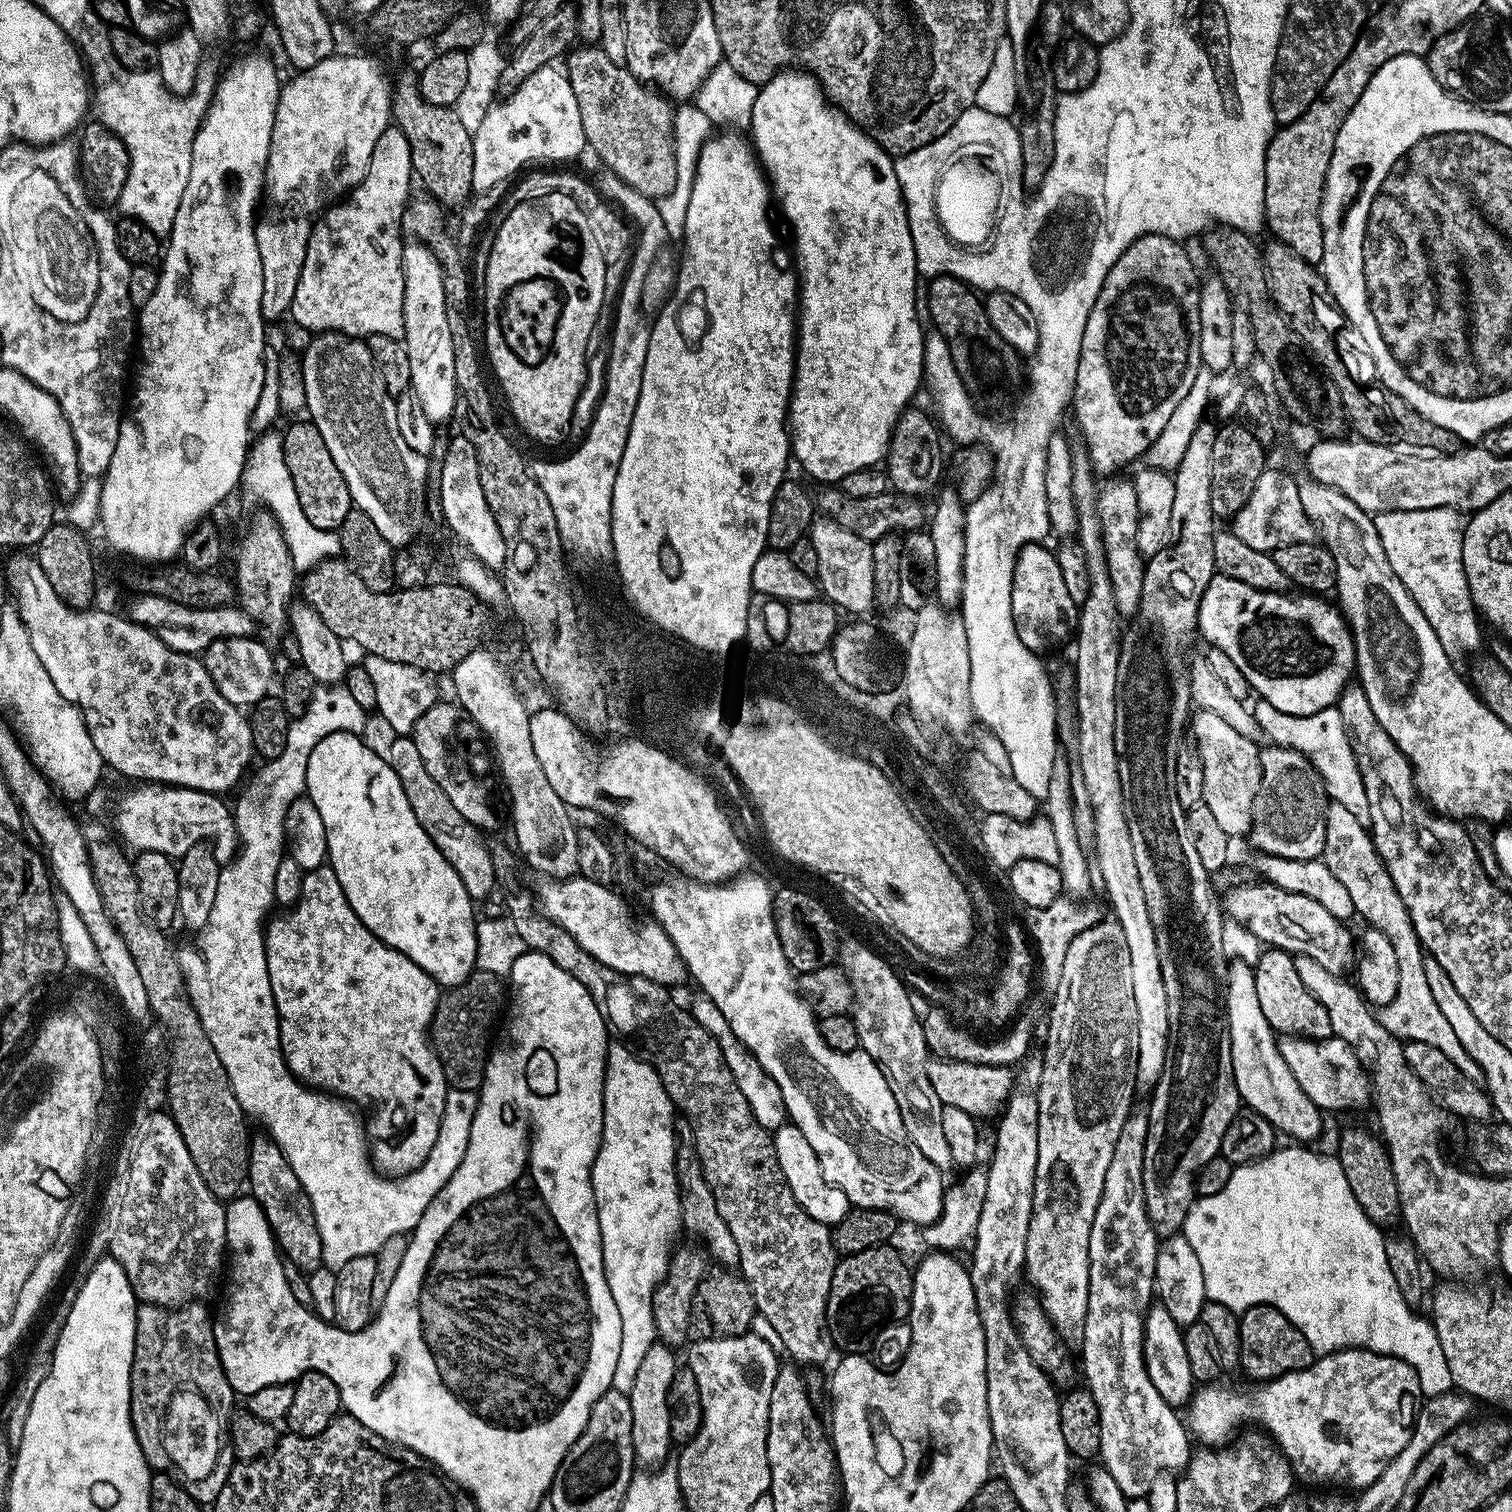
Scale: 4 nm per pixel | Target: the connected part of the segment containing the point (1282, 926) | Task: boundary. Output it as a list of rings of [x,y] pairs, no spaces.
[[[1267,882],[1240,884],[1222,896],[1222,908],[1227,919],[1233,924],[1240,924],[1261,945],[1268,948],[1280,948],[1296,956],[1309,956],[1320,963],[1330,974],[1338,977],[1354,964],[1354,936],[1348,933],[1349,925],[1343,920],[1334,918],[1326,906],[1306,898],[1306,894],[1290,894]]]

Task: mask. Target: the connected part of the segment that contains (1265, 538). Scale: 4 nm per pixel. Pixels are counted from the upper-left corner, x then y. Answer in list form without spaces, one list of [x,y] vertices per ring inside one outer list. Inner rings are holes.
[[[1272,466],[1265,467],[1246,506],[1242,506],[1242,510],[1236,512],[1230,530],[1235,536],[1242,538],[1246,546],[1269,554],[1276,548],[1294,542],[1313,542],[1318,536],[1316,525],[1308,517],[1306,510],[1302,510],[1299,483]]]

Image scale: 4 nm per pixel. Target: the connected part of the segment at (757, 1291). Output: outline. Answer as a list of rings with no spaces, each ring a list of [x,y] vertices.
[[[504,844],[491,845],[492,861],[494,862],[494,874],[496,875],[497,885],[502,889],[508,897],[505,898],[504,904],[507,915],[511,917],[514,926],[518,926],[518,934],[522,934],[522,942],[525,949],[537,952],[538,954],[546,954],[546,958],[550,958],[550,962],[554,962],[554,966],[562,966],[562,970],[566,970],[566,974],[570,974],[570,978],[578,978],[578,982],[582,982],[582,986],[586,986],[586,994],[590,994],[590,998],[594,998],[594,1006],[598,1006],[598,1014],[602,1014],[604,1024],[608,1028],[609,1033],[619,1043],[628,1045],[641,1060],[654,1066],[654,1070],[658,1074],[658,1078],[662,1078],[662,1086],[666,1090],[668,1097],[672,1099],[673,1105],[678,1109],[679,1115],[687,1120],[690,1130],[692,1131],[692,1143],[696,1145],[696,1153],[702,1162],[702,1170],[706,1182],[710,1186],[710,1190],[714,1194],[714,1202],[718,1202],[718,1214],[722,1214],[722,1222],[726,1222],[726,1226],[730,1226],[730,1234],[734,1234],[734,1242],[738,1242],[738,1254],[740,1255],[740,1263],[738,1265],[739,1271],[742,1273],[745,1280],[752,1287],[754,1294],[754,1302],[756,1303],[756,1311],[770,1327],[776,1331],[776,1336],[780,1339],[779,1347],[789,1352],[791,1359],[800,1366],[824,1366],[828,1360],[828,1355],[834,1352],[834,1345],[832,1343],[832,1336],[828,1332],[828,1319],[826,1318],[826,1306],[828,1305],[828,1295],[830,1294],[830,1286],[834,1278],[834,1270],[836,1269],[836,1261],[838,1253],[832,1244],[832,1230],[829,1225],[818,1222],[814,1218],[810,1218],[810,1214],[806,1214],[806,1210],[802,1210],[802,1206],[794,1198],[794,1194],[790,1190],[790,1186],[786,1182],[786,1178],[782,1174],[782,1170],[778,1166],[778,1158],[776,1151],[772,1145],[773,1133],[769,1129],[763,1128],[759,1122],[754,1118],[754,1114],[750,1110],[750,1102],[746,1102],[746,1094],[742,1094],[742,1090],[738,1086],[738,1082],[734,1078],[734,1074],[726,1066],[722,1050],[718,1046],[715,1038],[705,1030],[692,1016],[691,1011],[687,1007],[679,1008],[678,1005],[672,1001],[672,996],[667,987],[662,984],[655,984],[652,980],[637,979],[633,982],[629,977],[622,975],[620,972],[610,970],[610,966],[602,966],[602,962],[598,962],[598,958],[594,958],[590,954],[586,954],[586,950],[582,950],[578,946],[578,942],[574,942],[574,938],[570,938],[570,934],[566,934],[566,930],[562,930],[562,926],[558,926],[554,922],[550,922],[545,916],[538,914],[537,905],[534,903],[534,896],[531,891],[528,892],[524,888],[520,888],[520,880],[516,877],[516,860],[518,864],[518,856],[511,847],[507,848]]]

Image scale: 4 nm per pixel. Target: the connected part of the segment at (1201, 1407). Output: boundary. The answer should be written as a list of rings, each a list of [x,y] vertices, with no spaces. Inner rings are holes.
[[[1343,1348],[1341,1352],[1321,1355],[1313,1359],[1309,1368],[1261,1383],[1257,1392],[1220,1383],[1197,1387],[1186,1405],[1187,1427],[1195,1439],[1197,1436],[1201,1440],[1201,1445],[1227,1445],[1241,1431],[1239,1428],[1243,1426],[1244,1420],[1261,1420],[1268,1427],[1267,1435],[1275,1441],[1291,1464],[1297,1481],[1305,1480],[1308,1484],[1349,1484],[1355,1490],[1363,1490],[1374,1483],[1382,1470],[1386,1470],[1388,1463],[1402,1454],[1402,1446],[1410,1442],[1412,1423],[1416,1421],[1418,1401],[1421,1399],[1418,1374],[1409,1364],[1393,1356],[1384,1356],[1381,1352],[1370,1352],[1366,1348]]]

